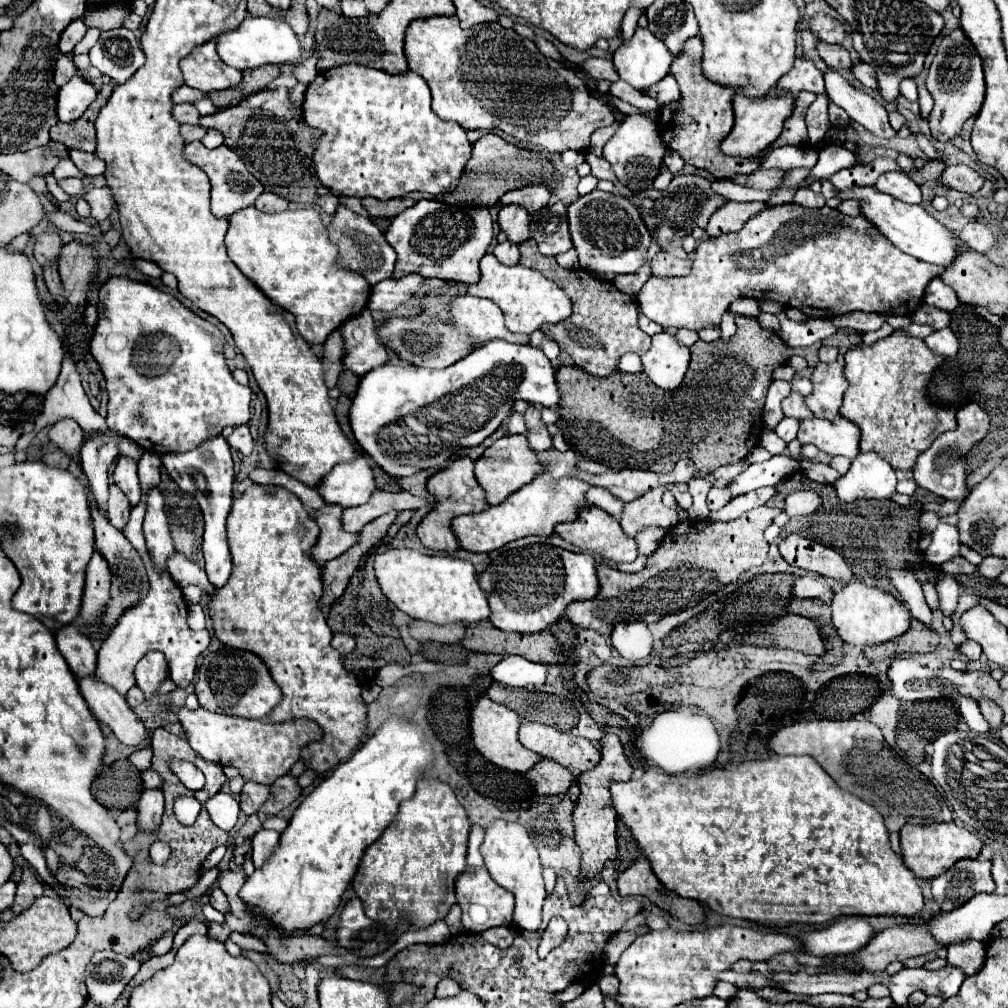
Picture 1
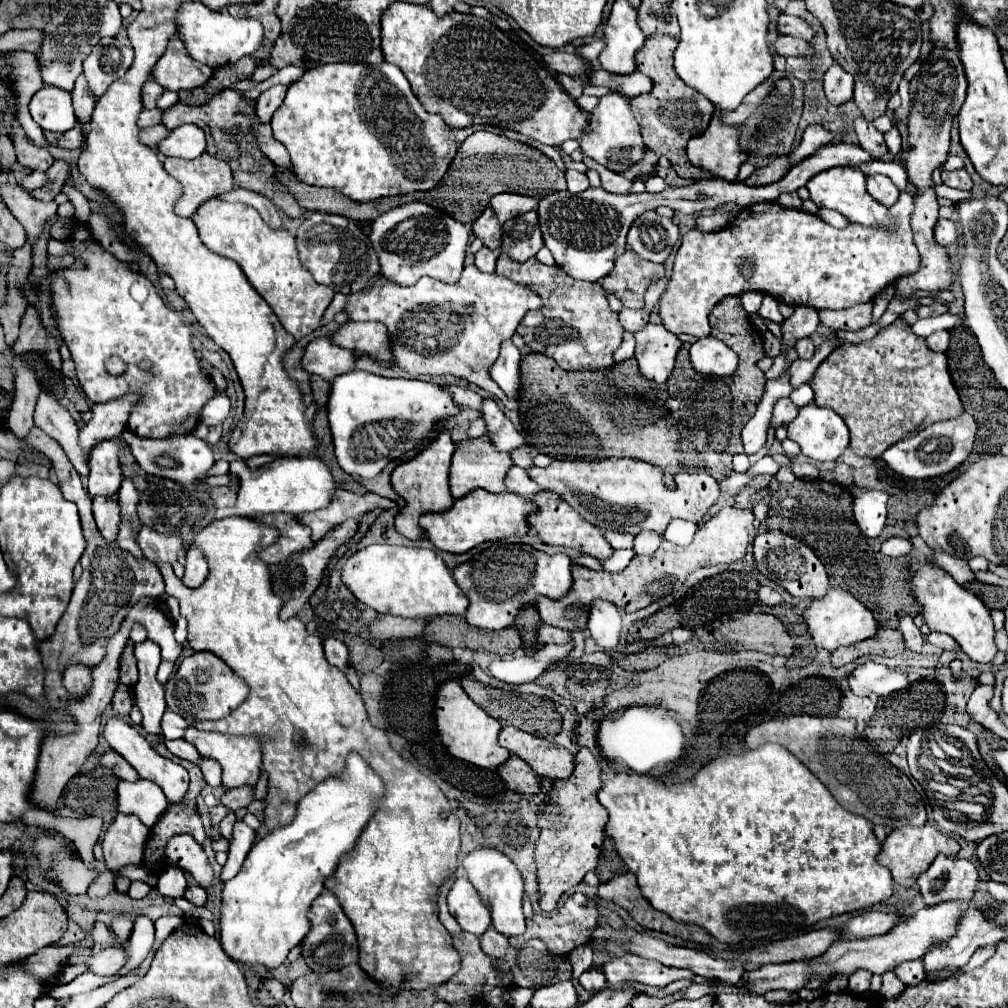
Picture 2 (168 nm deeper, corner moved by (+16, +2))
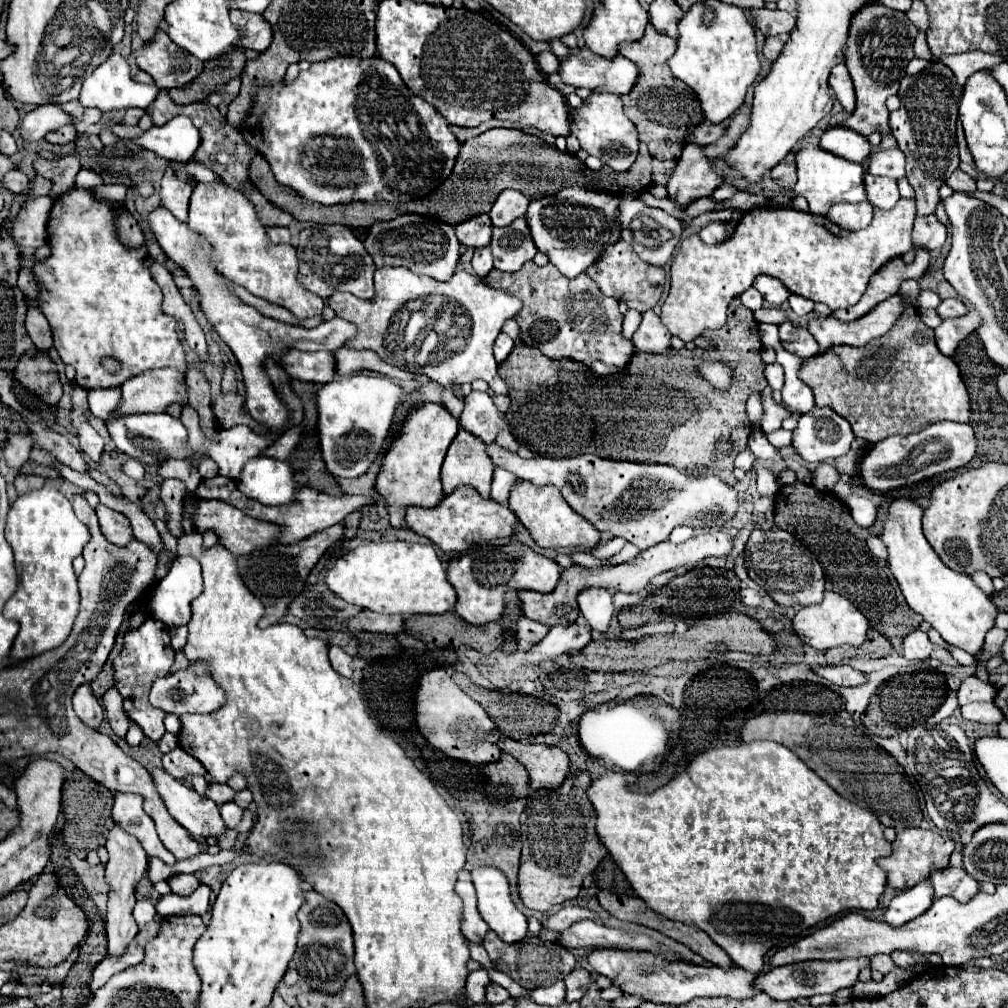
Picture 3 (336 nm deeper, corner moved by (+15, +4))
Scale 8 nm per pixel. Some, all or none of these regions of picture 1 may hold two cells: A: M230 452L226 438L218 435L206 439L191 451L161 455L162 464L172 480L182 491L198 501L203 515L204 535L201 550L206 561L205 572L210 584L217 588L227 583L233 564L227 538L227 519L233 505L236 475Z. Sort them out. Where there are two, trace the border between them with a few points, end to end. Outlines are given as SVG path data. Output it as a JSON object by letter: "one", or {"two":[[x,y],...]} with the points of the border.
{"A":"one"}

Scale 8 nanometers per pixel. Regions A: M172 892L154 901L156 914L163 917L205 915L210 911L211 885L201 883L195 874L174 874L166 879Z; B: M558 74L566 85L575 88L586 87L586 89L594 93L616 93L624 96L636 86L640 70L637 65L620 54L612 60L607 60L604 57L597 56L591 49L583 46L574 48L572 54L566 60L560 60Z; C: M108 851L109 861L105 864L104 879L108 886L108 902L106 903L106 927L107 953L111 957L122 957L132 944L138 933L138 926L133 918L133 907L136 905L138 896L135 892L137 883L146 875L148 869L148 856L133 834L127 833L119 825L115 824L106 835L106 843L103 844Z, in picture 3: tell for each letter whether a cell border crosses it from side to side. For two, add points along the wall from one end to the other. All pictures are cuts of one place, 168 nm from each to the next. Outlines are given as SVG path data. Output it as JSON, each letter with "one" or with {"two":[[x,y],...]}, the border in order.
{"A":{"two":[[200,881],[195,890],[189,894],[180,895],[172,892]]},"B":"one","C":"one"}

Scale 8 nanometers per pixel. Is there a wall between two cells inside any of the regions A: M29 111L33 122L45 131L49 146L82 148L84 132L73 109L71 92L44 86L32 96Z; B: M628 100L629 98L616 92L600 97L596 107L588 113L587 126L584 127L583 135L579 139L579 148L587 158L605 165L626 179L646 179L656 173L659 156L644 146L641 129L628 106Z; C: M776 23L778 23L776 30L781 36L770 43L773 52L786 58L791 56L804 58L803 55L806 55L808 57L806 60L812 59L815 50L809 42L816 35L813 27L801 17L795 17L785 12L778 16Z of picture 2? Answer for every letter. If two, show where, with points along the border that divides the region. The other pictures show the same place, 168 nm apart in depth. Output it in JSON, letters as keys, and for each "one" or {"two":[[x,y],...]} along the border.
{"A":{"two":[[79,125],[63,132],[45,132]]},"B":{"two":[[646,149],[637,163],[618,172]]},"C":{"two":[[781,36],[795,36],[803,38],[808,42]]}}

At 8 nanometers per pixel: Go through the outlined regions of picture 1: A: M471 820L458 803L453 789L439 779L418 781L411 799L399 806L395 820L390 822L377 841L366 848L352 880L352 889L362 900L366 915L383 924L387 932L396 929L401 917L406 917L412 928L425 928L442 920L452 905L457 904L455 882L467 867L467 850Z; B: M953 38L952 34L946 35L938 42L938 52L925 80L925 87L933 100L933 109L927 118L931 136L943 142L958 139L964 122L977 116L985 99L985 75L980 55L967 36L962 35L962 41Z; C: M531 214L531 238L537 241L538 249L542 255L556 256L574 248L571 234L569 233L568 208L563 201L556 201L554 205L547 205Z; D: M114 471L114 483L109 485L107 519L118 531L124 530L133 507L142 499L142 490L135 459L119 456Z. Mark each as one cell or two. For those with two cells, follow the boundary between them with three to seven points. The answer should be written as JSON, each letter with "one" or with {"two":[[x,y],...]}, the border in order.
{"A":"one","B":"one","C":"one","D":{"two":[[114,482],[125,495],[132,507]]}}

